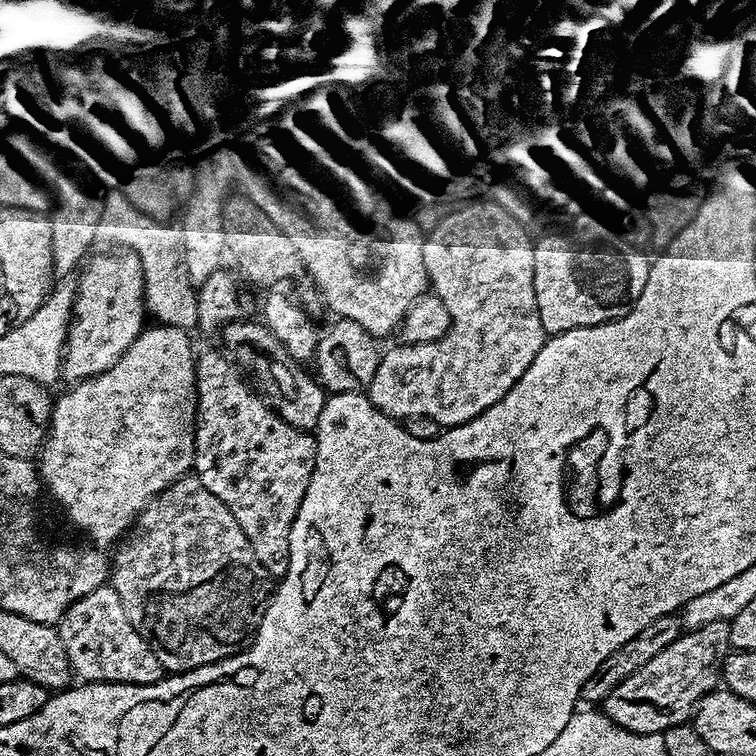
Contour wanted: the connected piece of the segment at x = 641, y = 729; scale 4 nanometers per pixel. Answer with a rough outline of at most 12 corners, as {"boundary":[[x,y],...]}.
{"boundary":[[727,620],[685,631],[604,696],[619,728],[689,723],[721,683]]}

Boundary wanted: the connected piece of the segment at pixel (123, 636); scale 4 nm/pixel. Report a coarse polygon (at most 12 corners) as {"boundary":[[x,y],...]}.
{"boundary":[[111,586],[72,603],[58,631],[81,681],[166,675]]}

